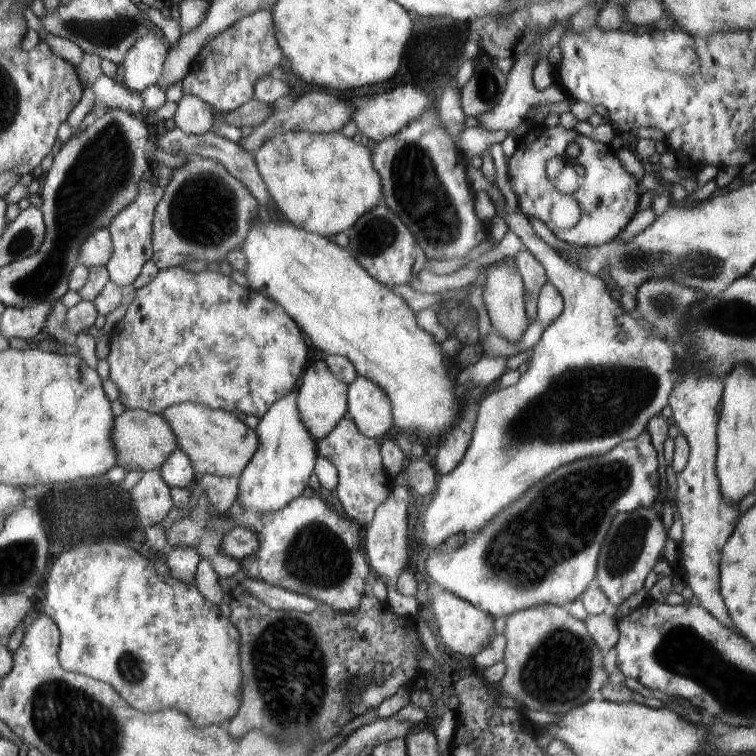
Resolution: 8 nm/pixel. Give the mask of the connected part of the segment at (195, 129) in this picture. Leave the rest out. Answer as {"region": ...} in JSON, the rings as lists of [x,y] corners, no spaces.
{"region":[[[186,94],[177,102],[173,119],[176,127],[186,134],[204,134],[212,130],[214,124],[212,109],[202,98]]]}

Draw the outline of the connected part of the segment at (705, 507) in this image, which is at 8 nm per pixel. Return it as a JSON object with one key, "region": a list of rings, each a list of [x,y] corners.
{"region":[[[688,372],[683,374],[683,381],[676,384],[676,388],[672,390],[672,394],[668,396],[668,404],[672,415],[681,430],[681,433],[686,437],[689,444],[690,456],[686,468],[676,475],[676,506],[680,519],[683,524],[683,538],[679,545],[680,552],[680,569],[683,571],[687,586],[690,586],[693,594],[698,598],[700,606],[704,610],[708,610],[724,626],[732,626],[732,620],[728,618],[728,610],[724,606],[724,600],[720,596],[720,577],[719,566],[723,546],[730,538],[736,524],[738,524],[739,504],[726,500],[721,494],[719,478],[715,466],[717,453],[717,422],[718,404],[723,397],[723,379],[715,375],[704,374],[704,376],[690,376]]]}

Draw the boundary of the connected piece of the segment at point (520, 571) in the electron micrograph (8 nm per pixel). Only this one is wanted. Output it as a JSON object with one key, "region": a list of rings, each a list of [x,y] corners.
{"region":[[[647,430],[638,438],[623,440],[604,456],[582,458],[560,466],[548,474],[548,478],[530,486],[522,498],[496,514],[496,518],[492,518],[480,534],[474,534],[461,547],[444,553],[439,550],[432,552],[426,561],[426,572],[433,580],[432,585],[467,600],[494,619],[542,604],[563,607],[580,598],[588,584],[596,580],[598,552],[616,514],[653,506],[657,495],[657,470],[656,450]]]}

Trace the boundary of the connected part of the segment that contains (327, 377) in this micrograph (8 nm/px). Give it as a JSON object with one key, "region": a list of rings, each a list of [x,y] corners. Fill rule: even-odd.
{"region":[[[318,360],[304,372],[298,388],[296,404],[298,404],[300,418],[302,418],[306,430],[317,441],[328,436],[338,426],[338,422],[348,416],[348,384],[342,382],[340,378],[336,378],[328,370],[325,360]]]}

